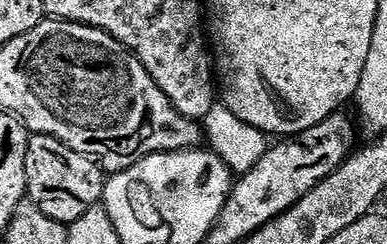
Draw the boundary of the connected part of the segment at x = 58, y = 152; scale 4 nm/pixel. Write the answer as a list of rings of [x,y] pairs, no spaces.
[[[30,135],[27,146],[27,186],[28,199],[33,201],[47,218],[55,218],[55,222],[71,225],[87,210],[98,207],[105,194],[106,173],[90,156],[71,150],[63,142],[50,136]]]

